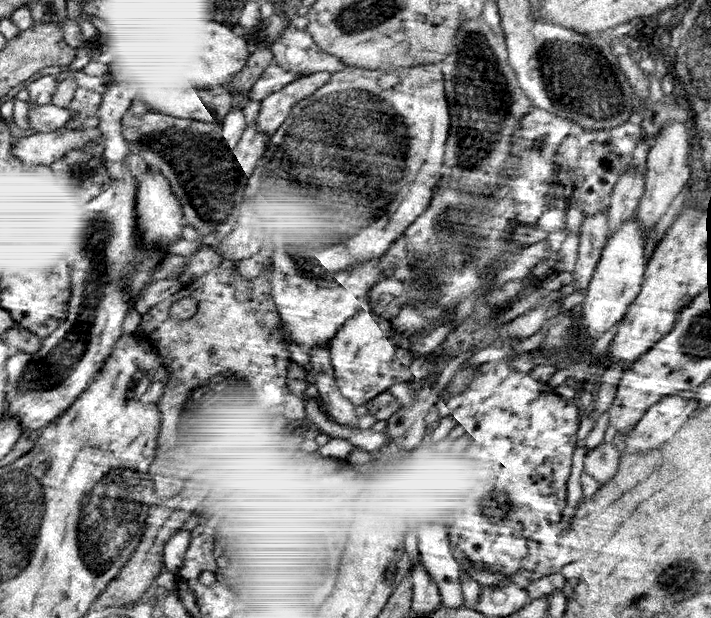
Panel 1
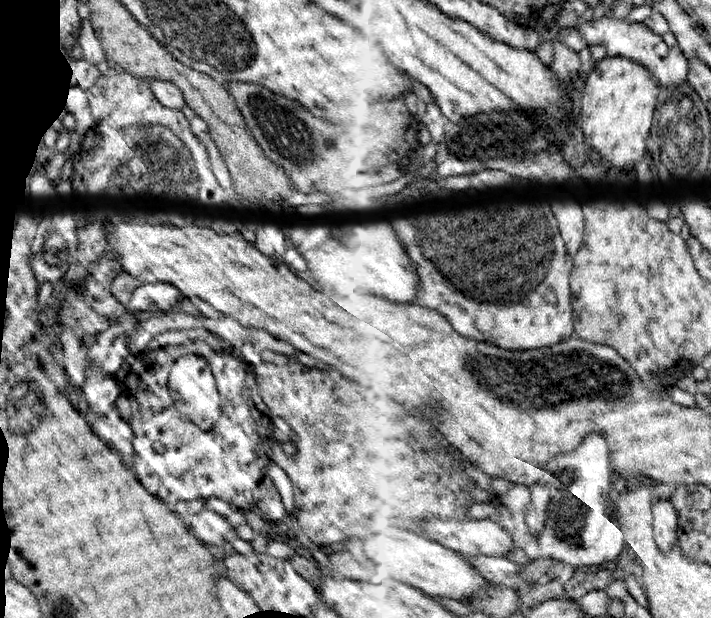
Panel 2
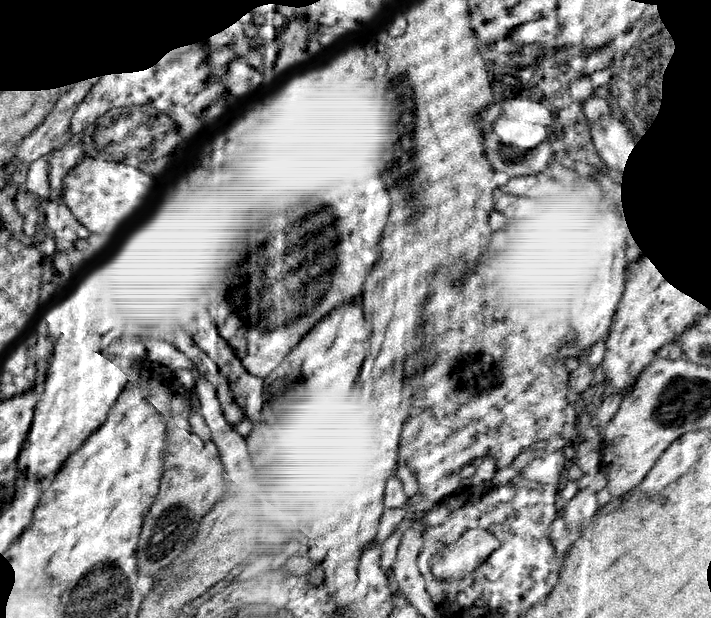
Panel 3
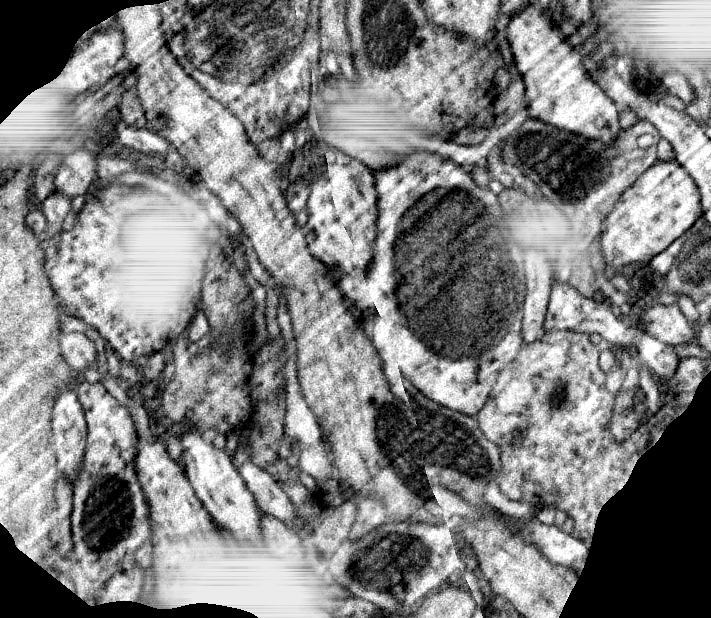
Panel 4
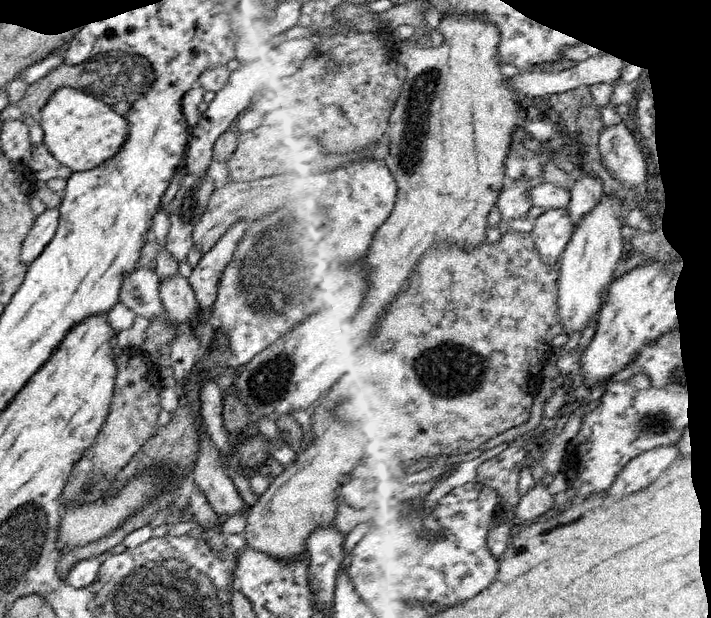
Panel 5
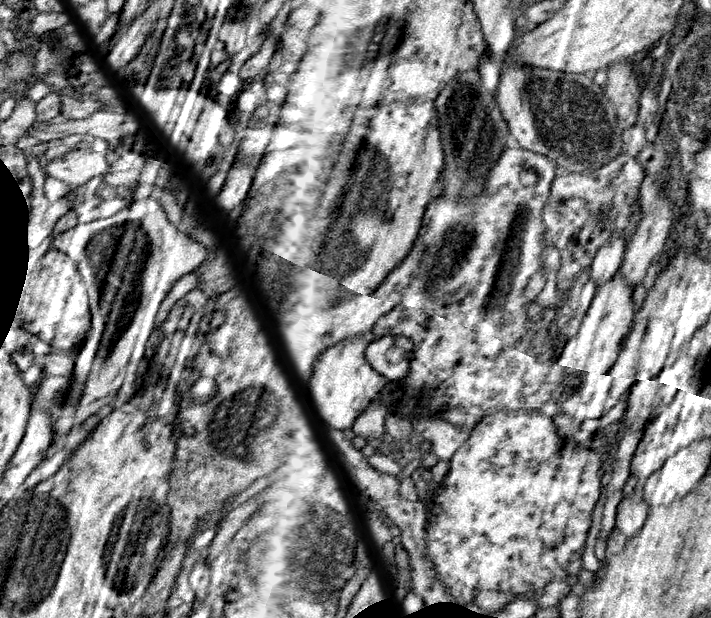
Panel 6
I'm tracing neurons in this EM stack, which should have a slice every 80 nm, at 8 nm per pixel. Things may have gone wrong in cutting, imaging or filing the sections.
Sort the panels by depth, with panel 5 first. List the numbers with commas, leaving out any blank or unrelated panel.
5, 3, 2, 4, 1, 6

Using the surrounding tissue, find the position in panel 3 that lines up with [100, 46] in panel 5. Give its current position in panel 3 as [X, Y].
[105, 108]

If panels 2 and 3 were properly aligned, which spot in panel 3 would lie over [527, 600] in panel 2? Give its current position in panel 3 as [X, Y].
[606, 193]

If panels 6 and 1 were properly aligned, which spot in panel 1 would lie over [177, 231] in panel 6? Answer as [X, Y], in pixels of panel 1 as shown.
[147, 219]

